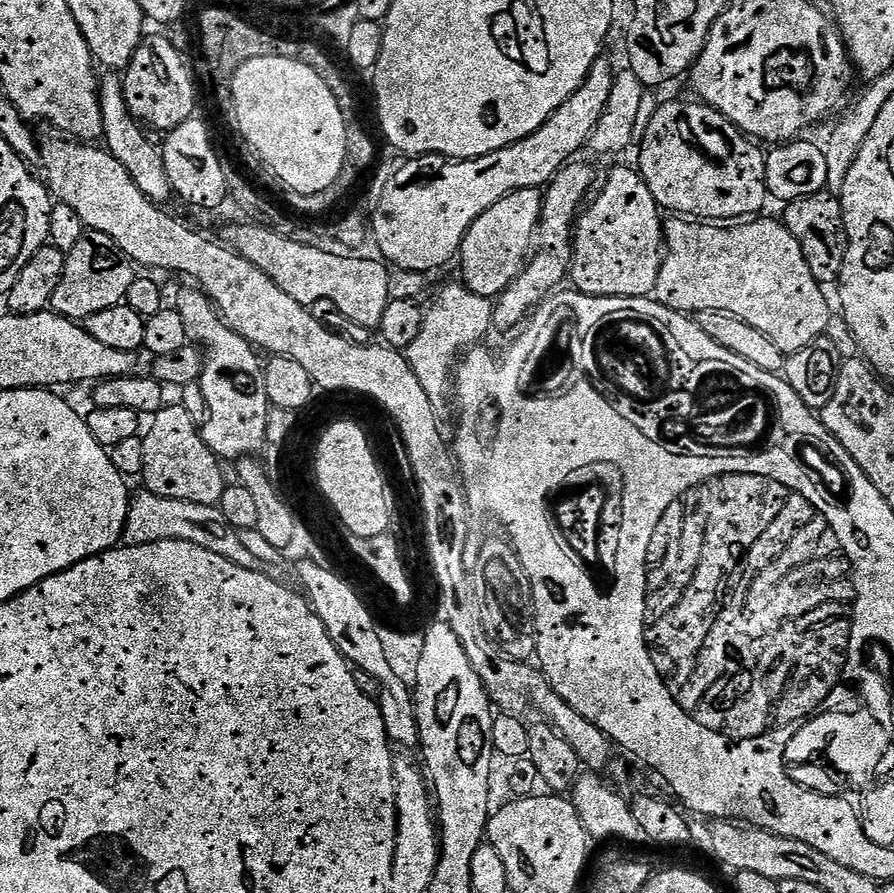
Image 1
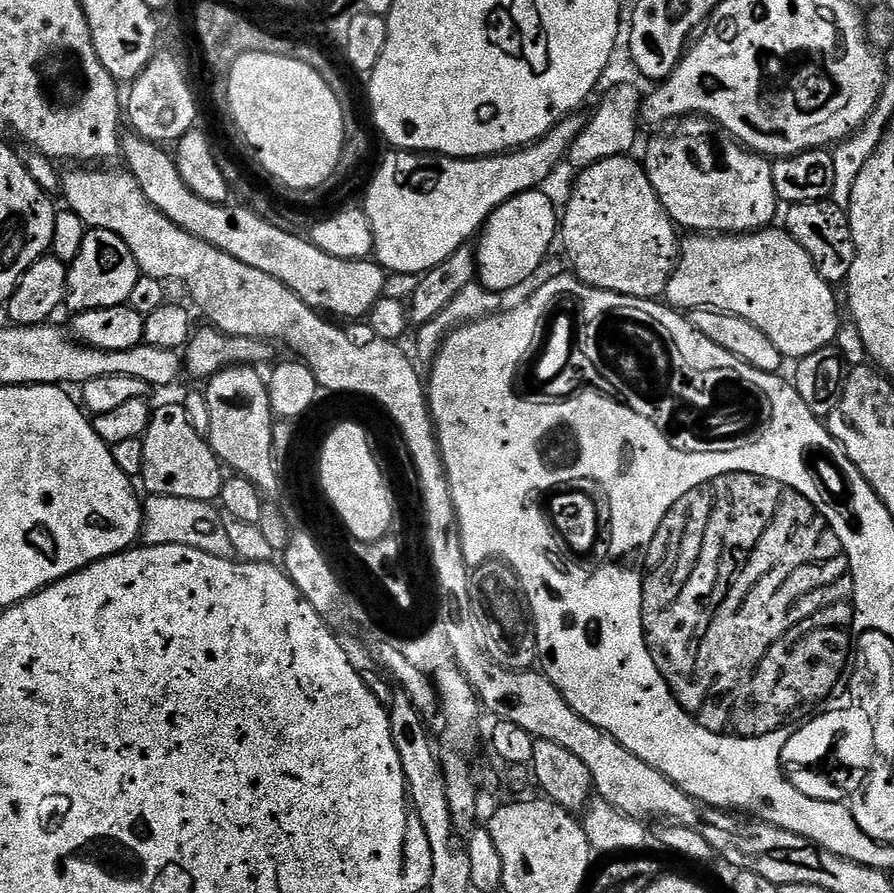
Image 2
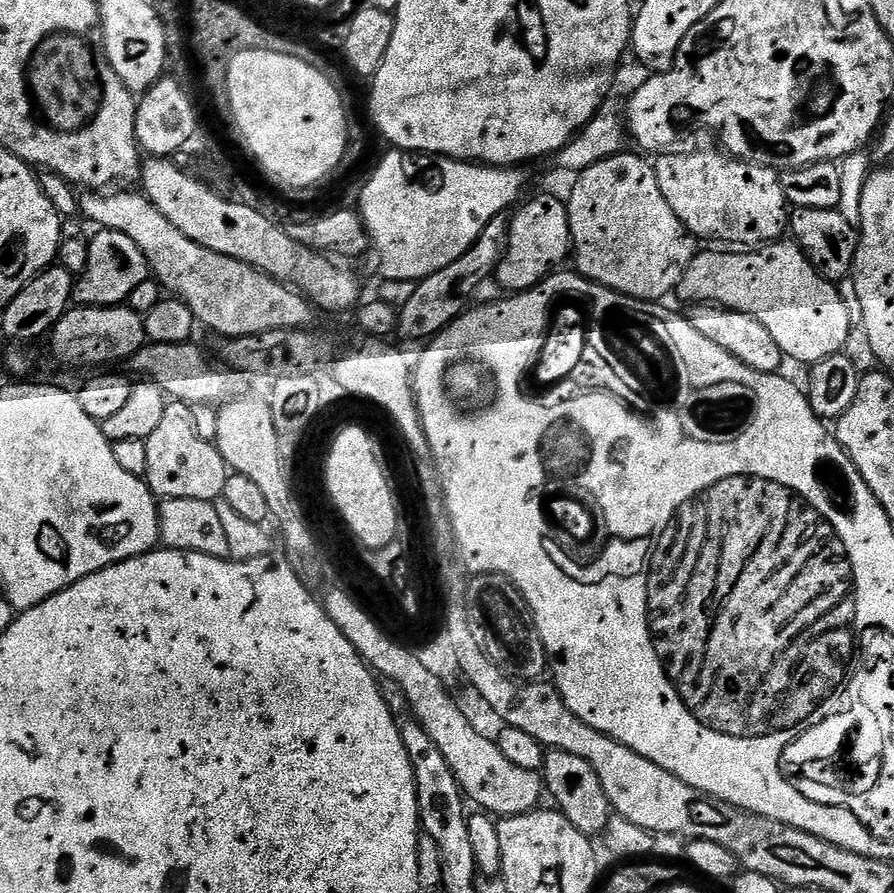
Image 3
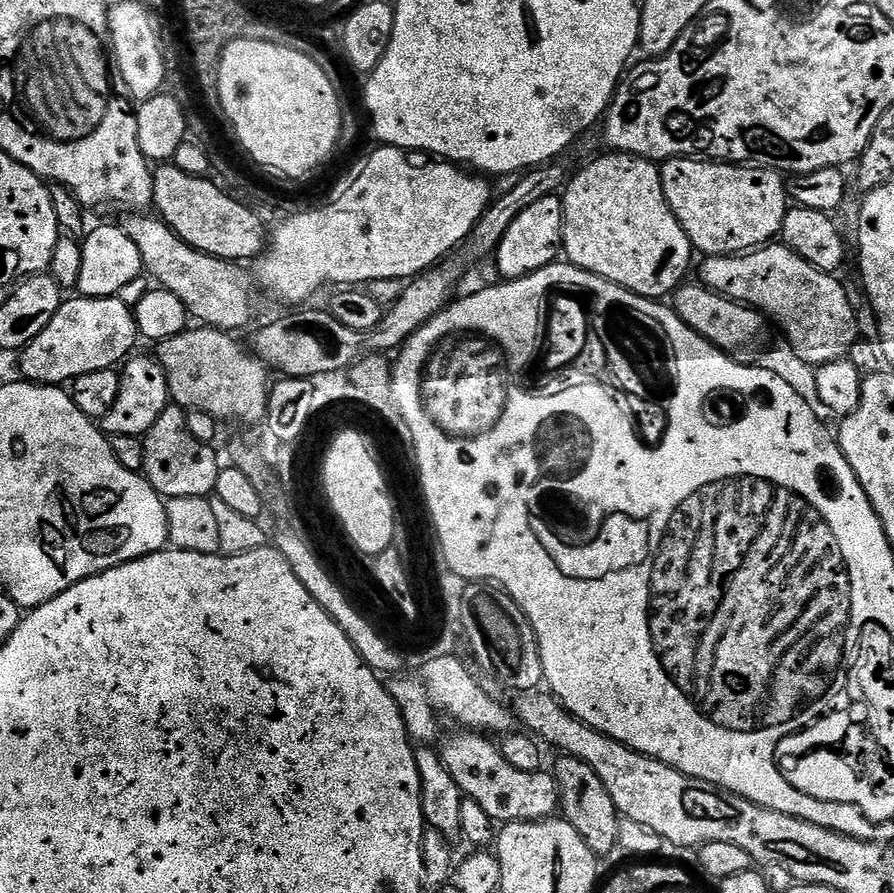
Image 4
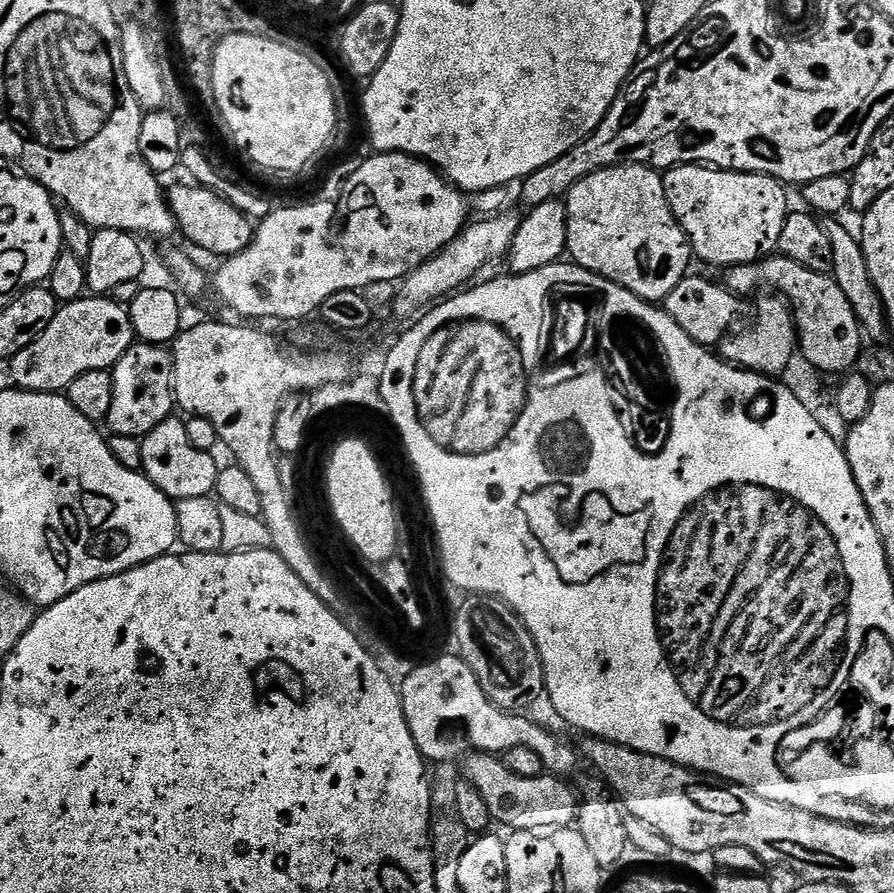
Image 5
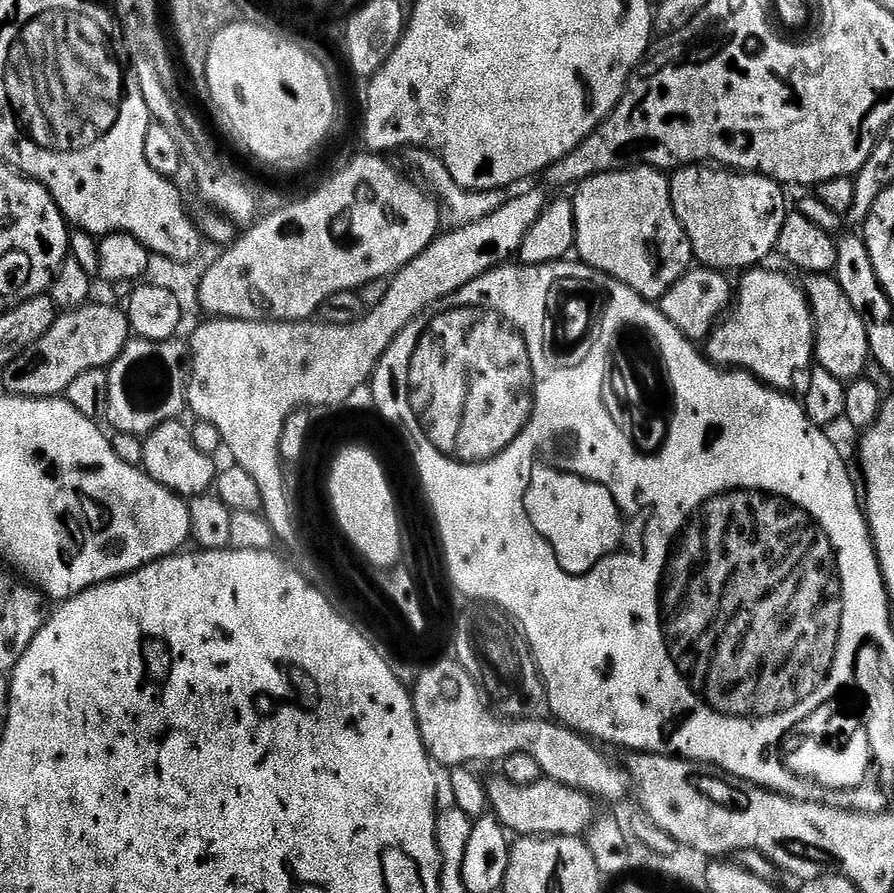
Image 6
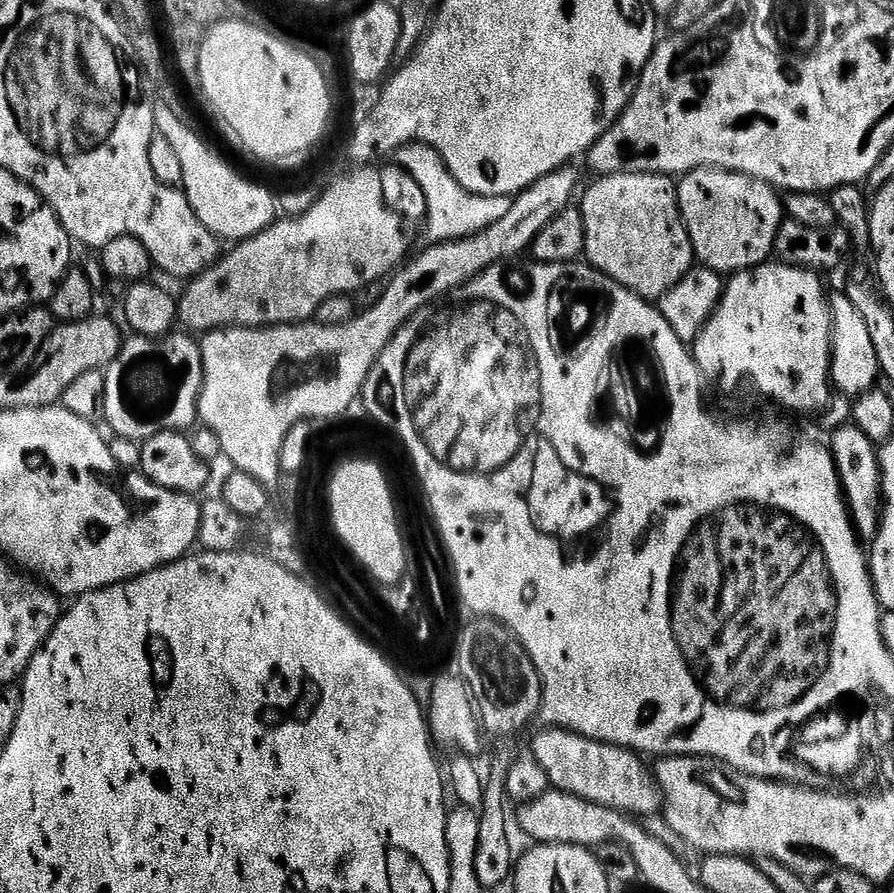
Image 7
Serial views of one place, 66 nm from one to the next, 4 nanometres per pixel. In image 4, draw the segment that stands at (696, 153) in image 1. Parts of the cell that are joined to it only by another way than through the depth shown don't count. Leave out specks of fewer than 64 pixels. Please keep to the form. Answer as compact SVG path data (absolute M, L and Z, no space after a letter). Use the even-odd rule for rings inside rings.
M677 158L663 161L660 177L666 202L670 202L670 210L686 230L692 247L697 253L704 252L705 257L747 254L775 241L780 236L784 215L790 207L786 180L781 173L759 166L741 166L731 162L711 164L708 160L692 159Z

